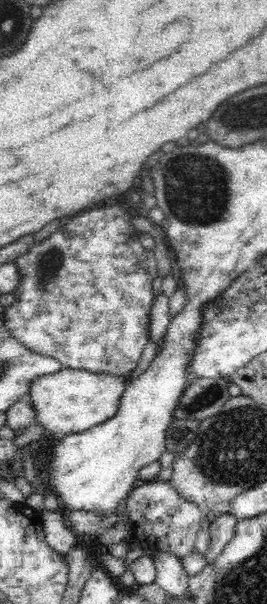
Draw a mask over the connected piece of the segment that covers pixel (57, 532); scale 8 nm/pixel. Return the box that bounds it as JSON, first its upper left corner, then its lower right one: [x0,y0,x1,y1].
[39,507,76,558]

